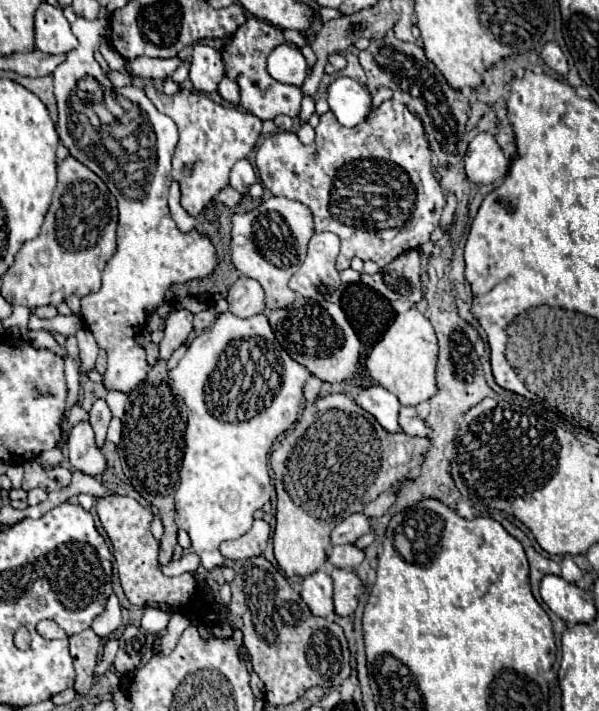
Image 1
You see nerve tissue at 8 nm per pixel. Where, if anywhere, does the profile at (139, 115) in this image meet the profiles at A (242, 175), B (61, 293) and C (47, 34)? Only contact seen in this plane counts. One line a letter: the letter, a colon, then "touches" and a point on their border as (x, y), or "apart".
A: apart
B: touches (117, 218)
C: touches (75, 38)

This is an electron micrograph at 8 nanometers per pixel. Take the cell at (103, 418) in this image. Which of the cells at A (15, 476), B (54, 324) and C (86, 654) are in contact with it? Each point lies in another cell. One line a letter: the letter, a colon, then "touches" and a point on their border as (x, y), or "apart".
A: apart
B: apart
C: apart

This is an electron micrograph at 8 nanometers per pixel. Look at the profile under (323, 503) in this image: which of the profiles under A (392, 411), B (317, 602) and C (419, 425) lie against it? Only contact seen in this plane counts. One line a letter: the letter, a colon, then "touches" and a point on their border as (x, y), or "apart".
A: touches (375, 418)
B: touches (312, 572)
C: touches (414, 435)

